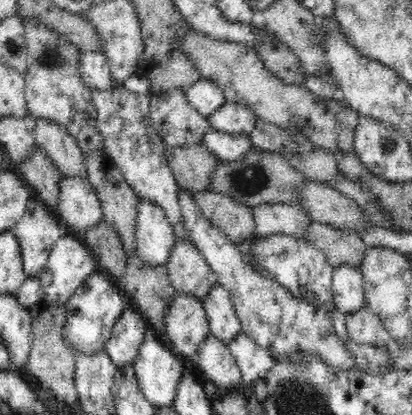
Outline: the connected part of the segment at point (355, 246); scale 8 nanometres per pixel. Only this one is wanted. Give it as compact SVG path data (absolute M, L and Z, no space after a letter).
M312 222L305 238L322 252L330 265L358 266L364 259L367 245L357 232L336 229L331 225Z

